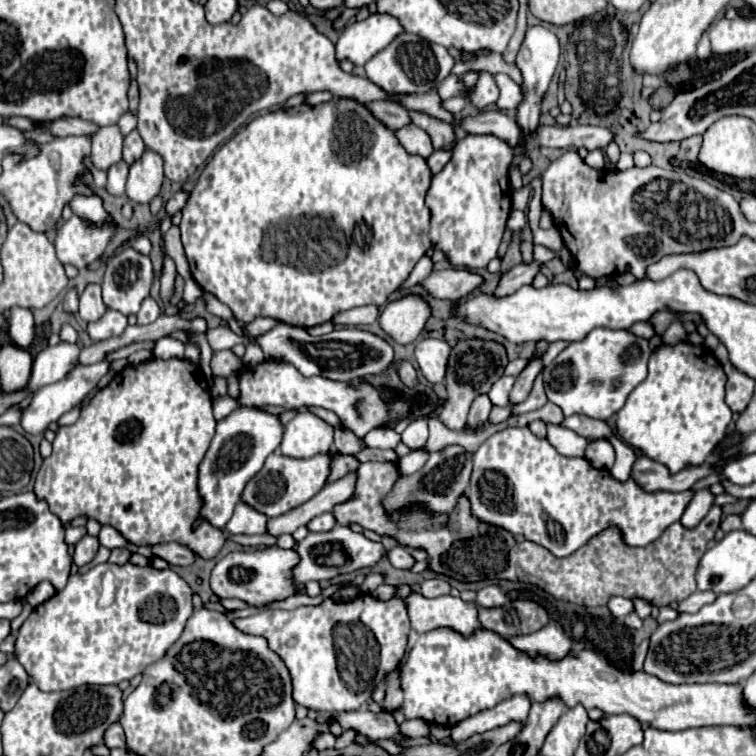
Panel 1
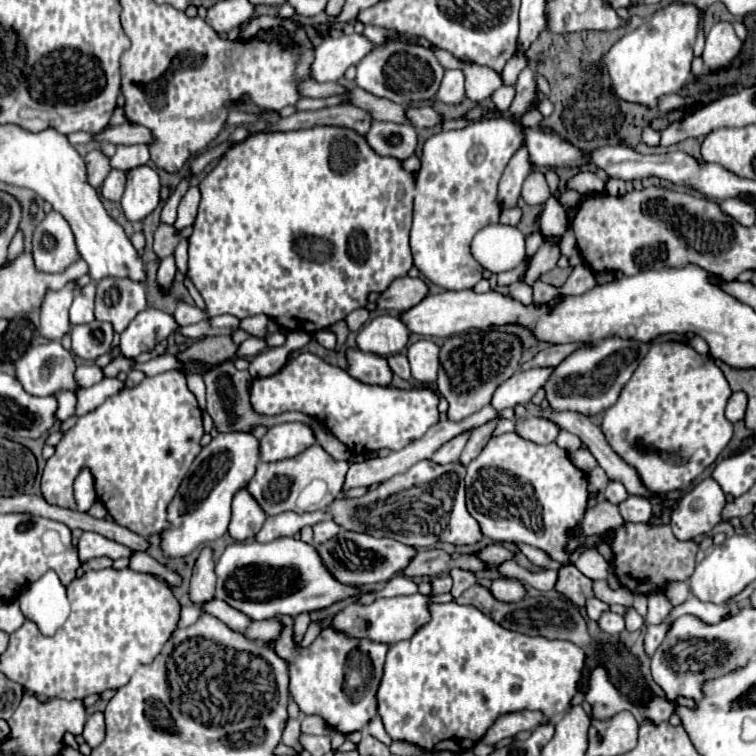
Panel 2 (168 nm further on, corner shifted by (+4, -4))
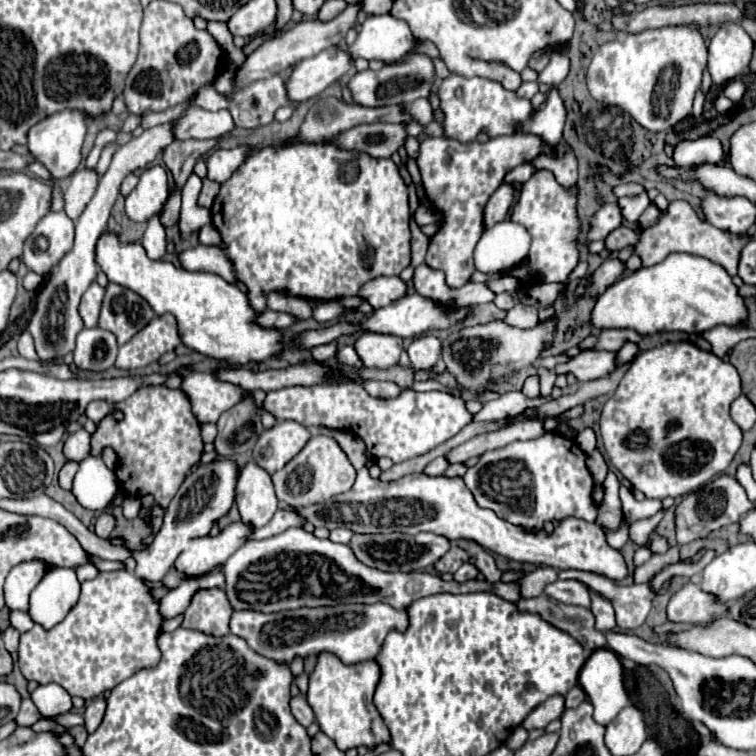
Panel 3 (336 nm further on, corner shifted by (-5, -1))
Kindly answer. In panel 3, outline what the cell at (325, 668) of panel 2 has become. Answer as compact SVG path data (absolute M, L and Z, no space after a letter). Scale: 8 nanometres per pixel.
M333 654L317 656L317 664L309 676L307 702L315 712L317 724L337 744L339 750L359 748L363 744L373 748L375 744L389 742L389 728L373 704L373 694L379 678L381 668L375 660L345 666L339 658L333 658Z

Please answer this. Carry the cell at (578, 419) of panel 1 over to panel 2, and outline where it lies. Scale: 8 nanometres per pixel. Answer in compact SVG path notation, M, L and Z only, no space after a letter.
M516 405L514 412L514 433L518 437L532 443L540 443L540 445L556 441L558 429L556 425L552 425L552 421L536 421L536 417L528 415L524 405Z

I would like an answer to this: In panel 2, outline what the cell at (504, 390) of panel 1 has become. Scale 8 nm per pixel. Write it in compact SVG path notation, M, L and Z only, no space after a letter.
M534 367L528 371L518 371L514 373L508 381L504 381L494 397L492 397L492 407L494 409L506 409L506 407L516 407L528 403L540 387L548 381L552 375L554 367Z

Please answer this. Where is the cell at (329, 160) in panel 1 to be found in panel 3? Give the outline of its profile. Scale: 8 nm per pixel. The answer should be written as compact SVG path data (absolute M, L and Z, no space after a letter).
M291 142L289 146L267 146L257 154L251 154L229 180L221 184L221 190L213 202L213 208L221 212L221 218L213 218L213 226L219 230L223 238L223 246L201 246L193 250L185 250L179 254L181 266L191 272L211 272L225 278L229 284L245 284L249 306L253 310L267 308L267 294L279 292L295 298L307 300L337 300L345 296L357 296L361 286L379 276L399 276L407 266L411 266L411 208L409 208L409 192L407 184L401 178L397 164L391 158L369 158L369 154L357 154L357 150L337 150L337 146L329 146L329 142Z

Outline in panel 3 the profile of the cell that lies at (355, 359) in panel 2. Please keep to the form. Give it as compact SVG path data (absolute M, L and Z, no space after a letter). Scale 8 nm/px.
M341 346L339 354L337 354L337 362L351 366L351 368L363 368L363 362L361 362L361 358L357 358L357 352L353 346Z

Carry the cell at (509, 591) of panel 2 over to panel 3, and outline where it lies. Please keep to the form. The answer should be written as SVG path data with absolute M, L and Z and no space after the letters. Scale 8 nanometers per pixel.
M541 566L541 568L535 568L533 572L521 576L519 580L515 580L515 584L519 586L521 598L535 598L545 590L545 586L549 582L555 582L555 580L557 580L557 570L551 566Z

